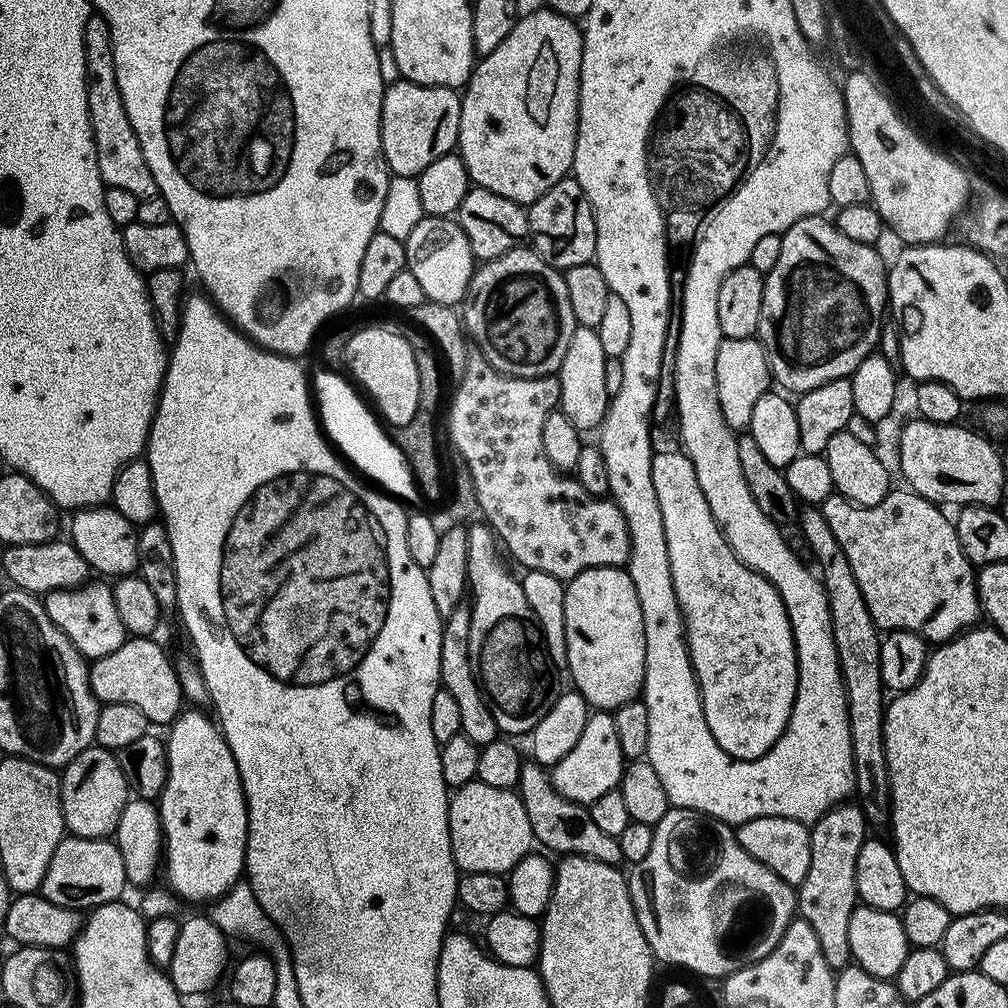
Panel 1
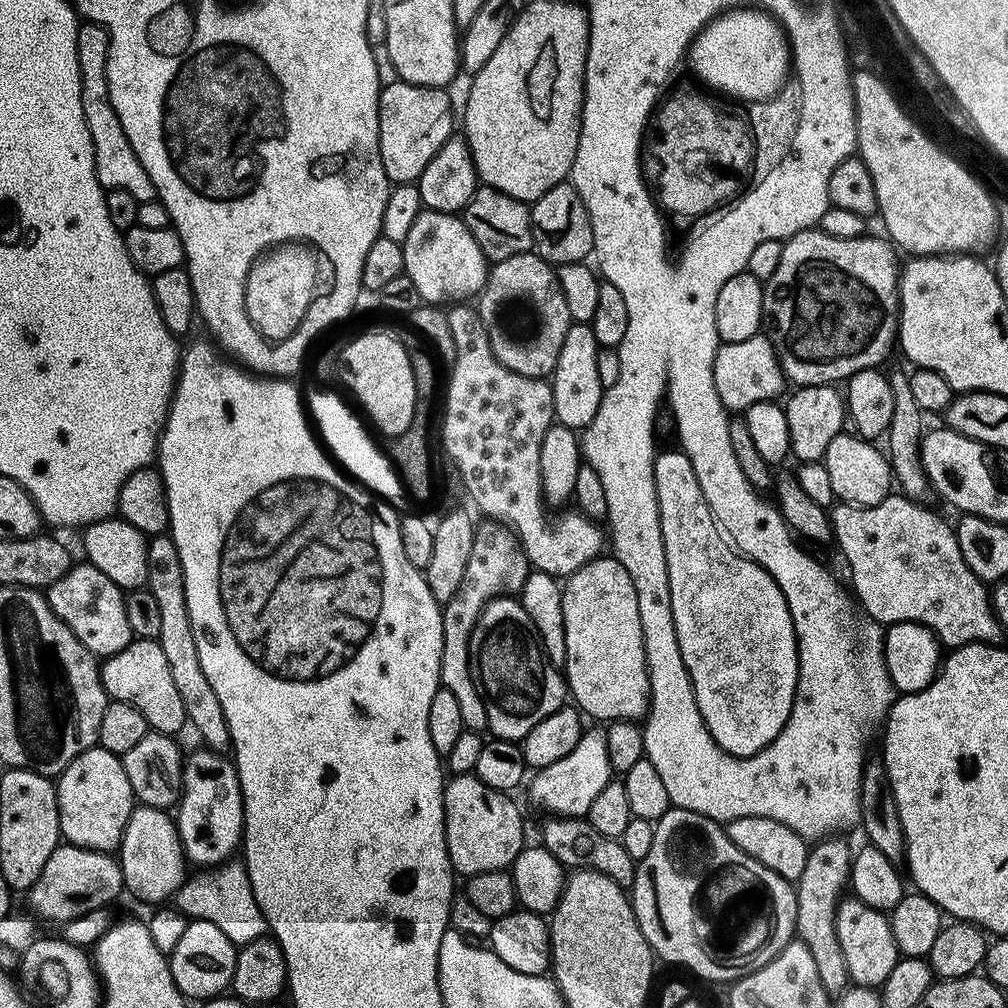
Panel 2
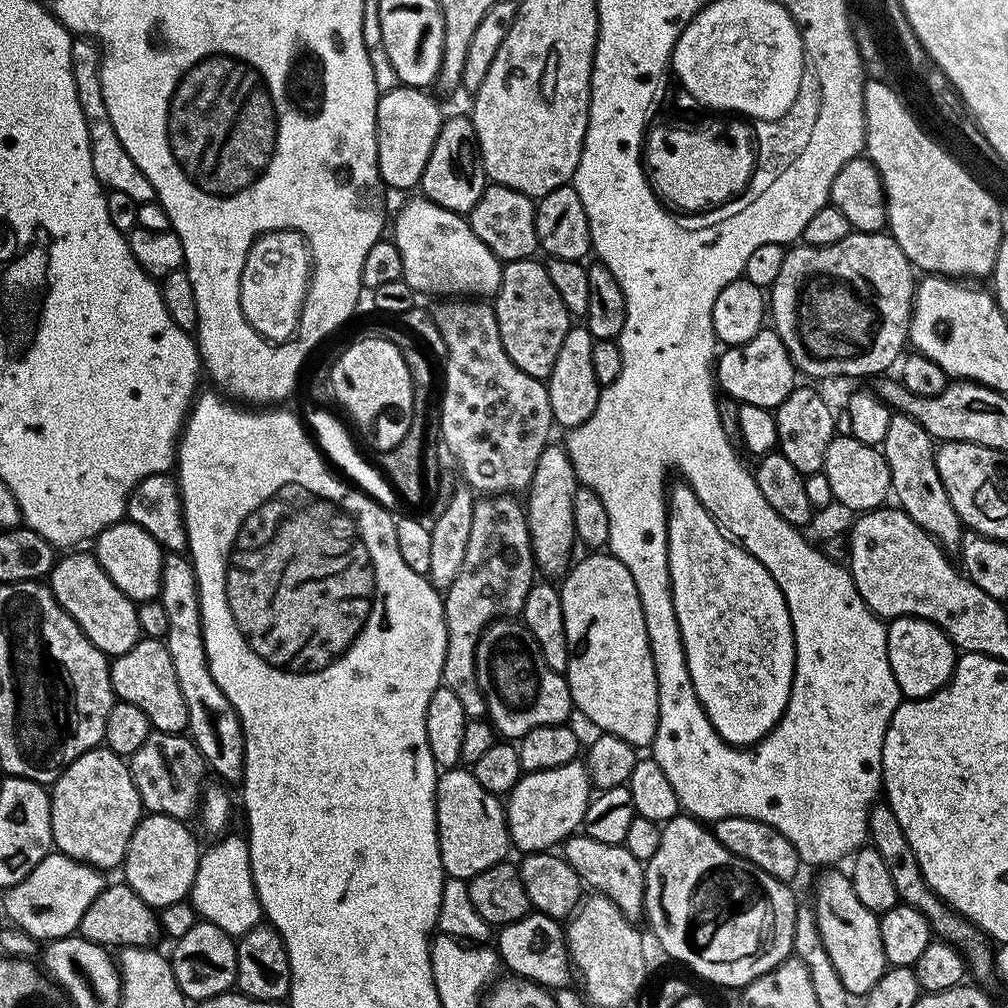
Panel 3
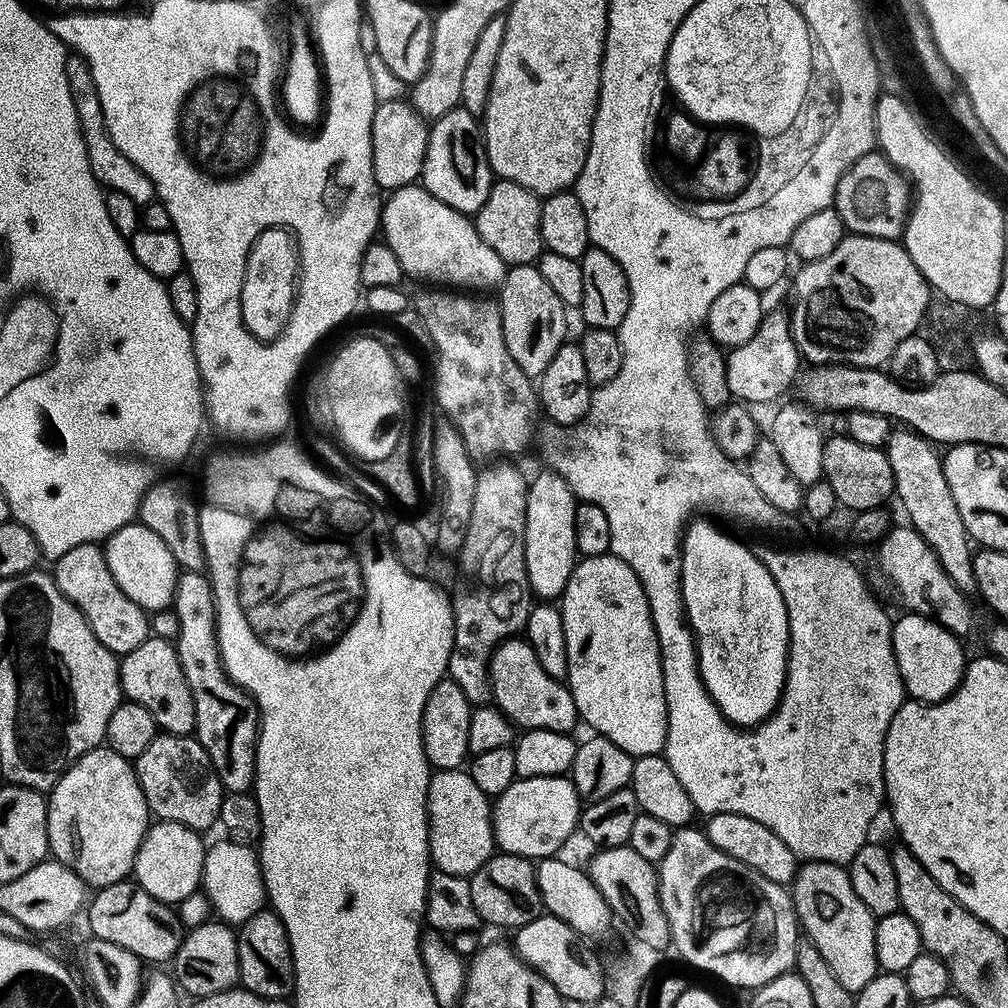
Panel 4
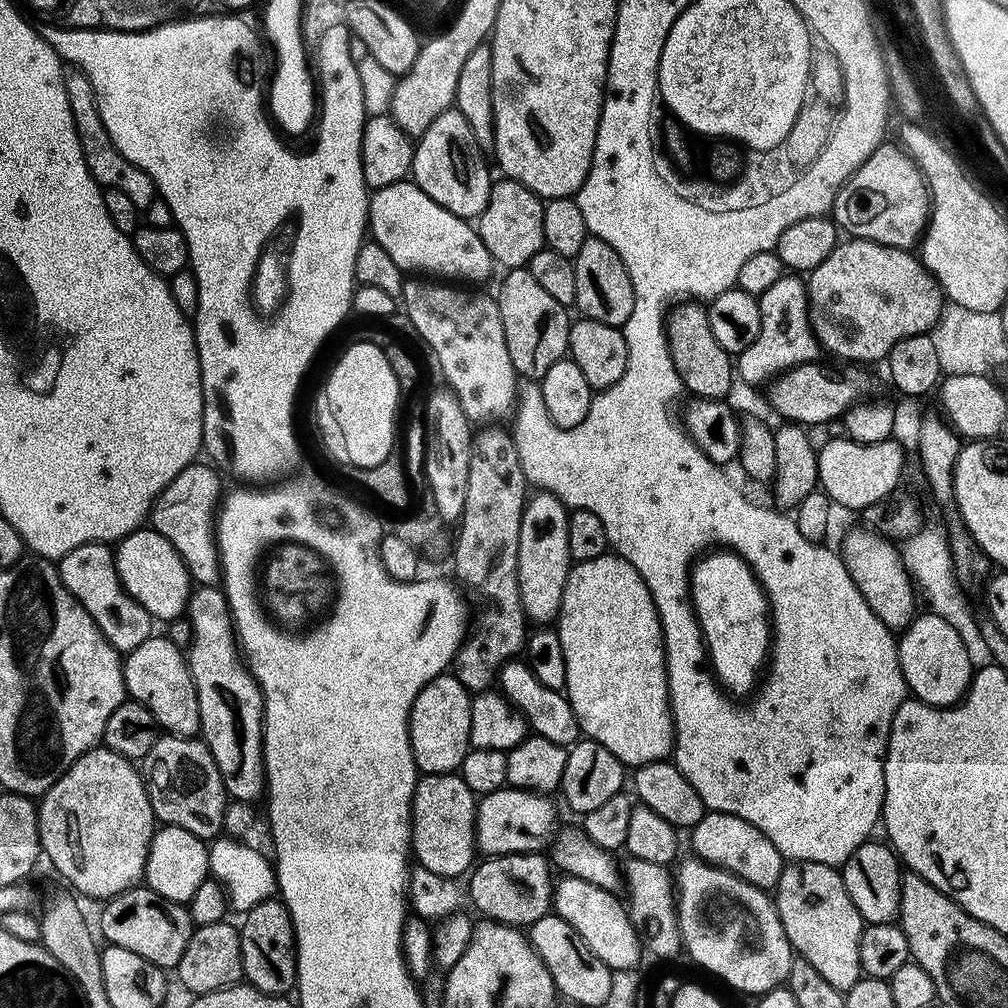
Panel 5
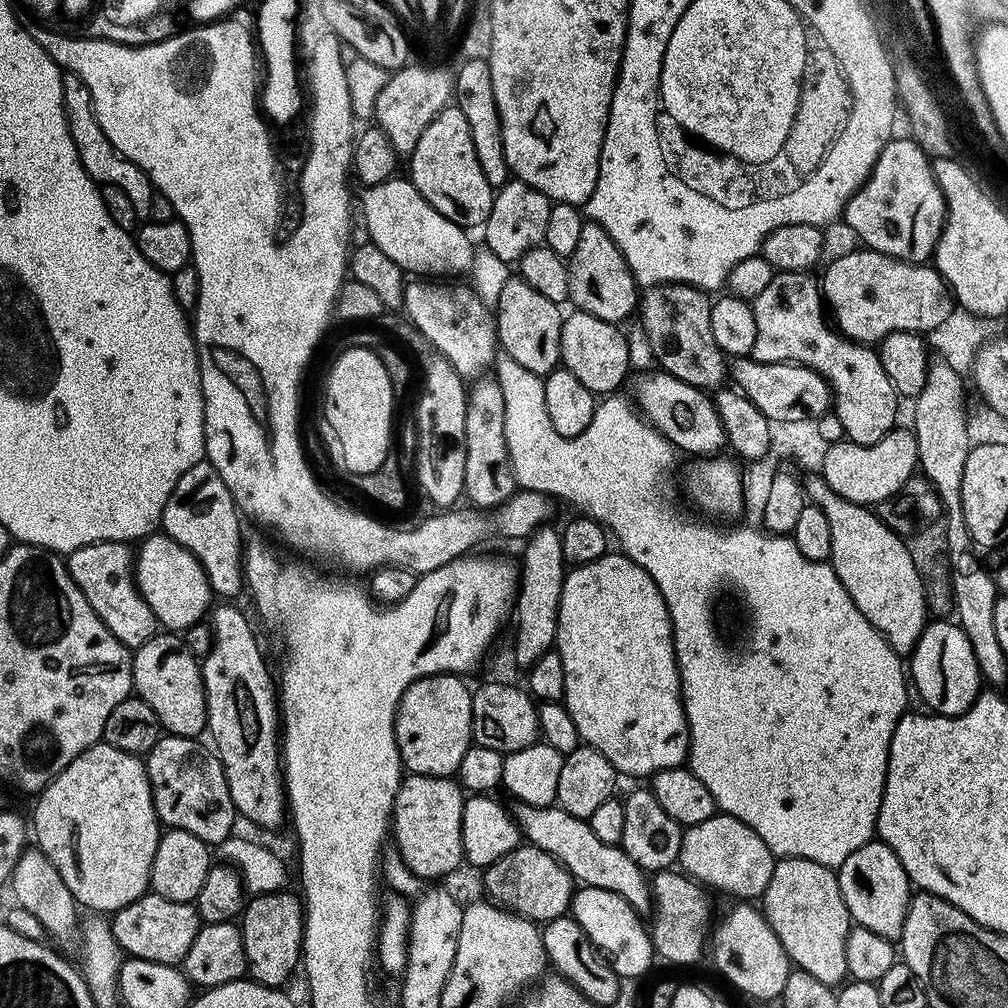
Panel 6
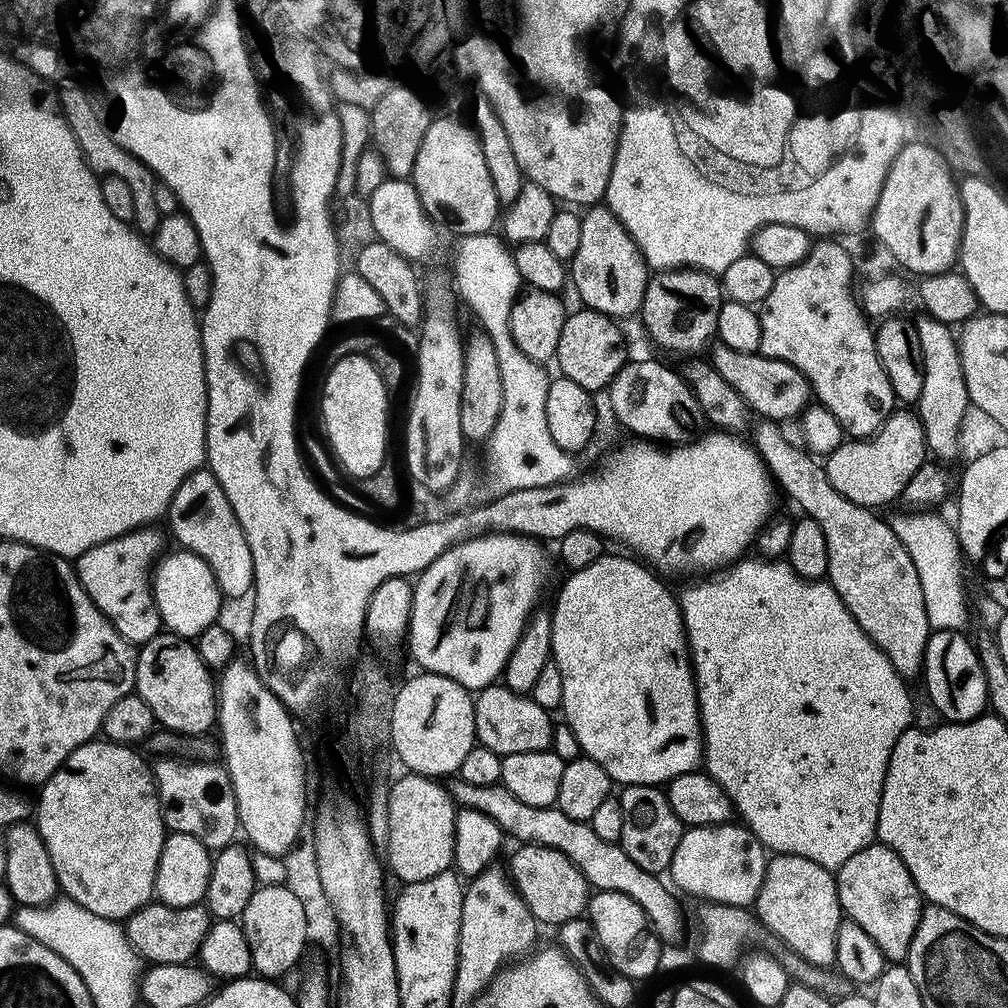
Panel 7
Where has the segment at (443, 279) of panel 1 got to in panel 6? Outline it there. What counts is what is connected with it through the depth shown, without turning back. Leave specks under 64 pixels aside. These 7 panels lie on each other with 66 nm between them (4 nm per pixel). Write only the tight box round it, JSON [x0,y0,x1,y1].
[362,176,475,276]

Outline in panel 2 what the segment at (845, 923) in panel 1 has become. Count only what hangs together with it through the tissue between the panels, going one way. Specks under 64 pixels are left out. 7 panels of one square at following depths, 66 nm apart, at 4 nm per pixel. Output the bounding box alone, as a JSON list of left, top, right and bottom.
[795,838,853,994]

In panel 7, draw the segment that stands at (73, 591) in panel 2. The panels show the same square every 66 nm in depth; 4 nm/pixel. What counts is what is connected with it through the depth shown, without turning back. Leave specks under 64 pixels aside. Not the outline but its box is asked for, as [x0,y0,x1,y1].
[74,526,165,646]

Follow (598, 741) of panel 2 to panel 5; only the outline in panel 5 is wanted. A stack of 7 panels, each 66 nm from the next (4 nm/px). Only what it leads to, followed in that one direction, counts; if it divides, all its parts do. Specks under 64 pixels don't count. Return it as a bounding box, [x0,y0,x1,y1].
[476,786,556,857]

